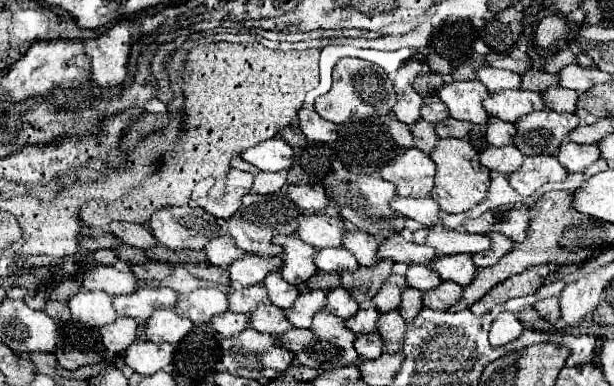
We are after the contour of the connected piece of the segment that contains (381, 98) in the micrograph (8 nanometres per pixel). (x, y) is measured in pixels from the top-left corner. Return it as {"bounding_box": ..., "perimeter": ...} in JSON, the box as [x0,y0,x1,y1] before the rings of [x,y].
{"bounding_box":[314,58,396,124],"perimeter":[[[342,58],[338,60],[338,64],[334,66],[334,84],[332,90],[324,96],[320,96],[314,104],[316,112],[334,122],[334,124],[346,124],[352,118],[370,118],[370,116],[388,116],[392,114],[394,106],[396,106],[396,92],[394,86],[388,78],[388,74],[366,60],[358,60],[358,58]]]}

